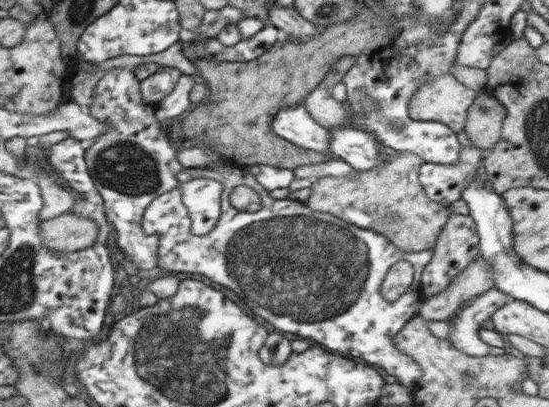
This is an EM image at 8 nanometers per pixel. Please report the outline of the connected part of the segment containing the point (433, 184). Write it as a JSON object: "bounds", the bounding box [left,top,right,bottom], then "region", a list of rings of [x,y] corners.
{"bounds":[419,145,485,206],"region":[[[474,145],[463,146],[459,149],[459,164],[423,163],[420,167],[419,182],[427,197],[441,205],[448,206],[461,199],[463,190],[475,179],[480,158],[485,151]]]}

